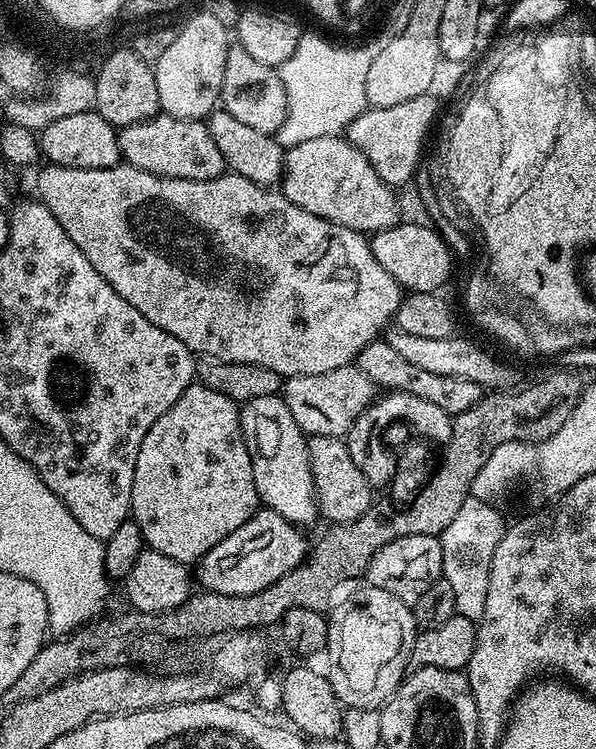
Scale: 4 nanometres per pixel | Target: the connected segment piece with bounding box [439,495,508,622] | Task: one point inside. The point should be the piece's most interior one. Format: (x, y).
(468, 543)

